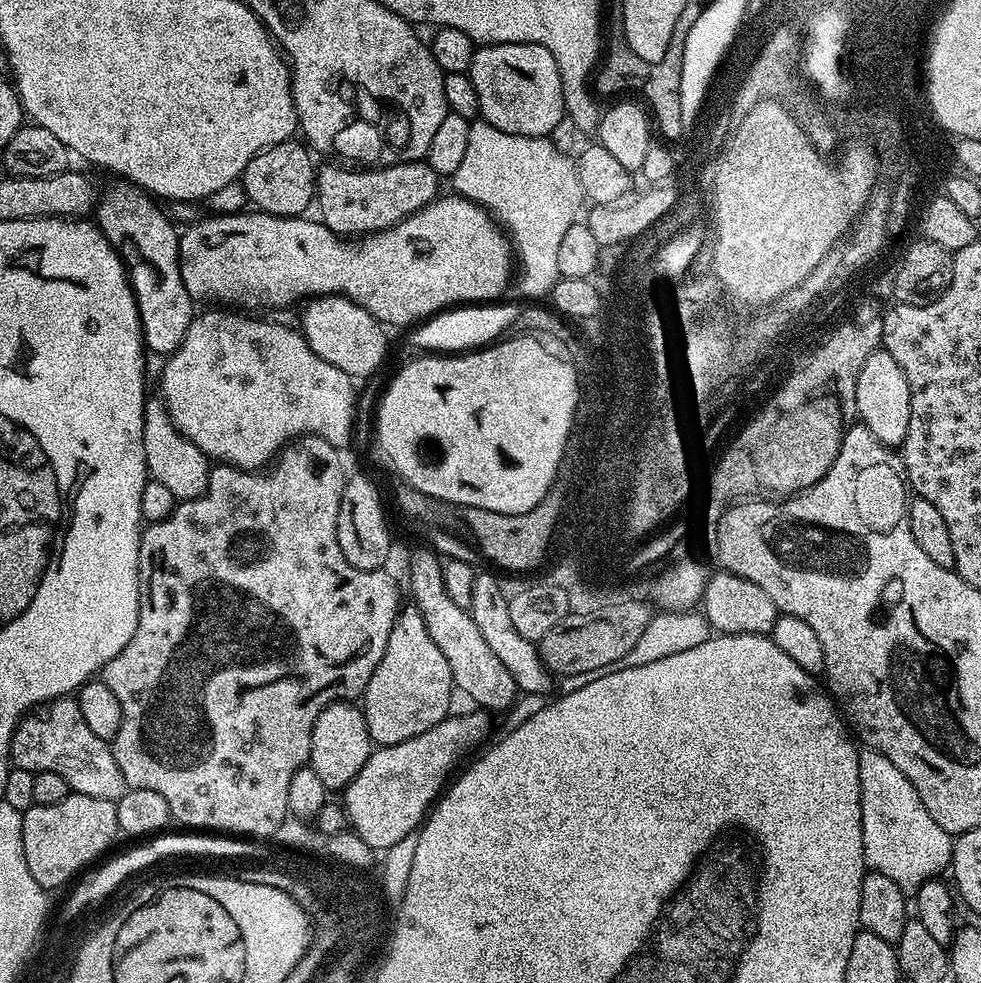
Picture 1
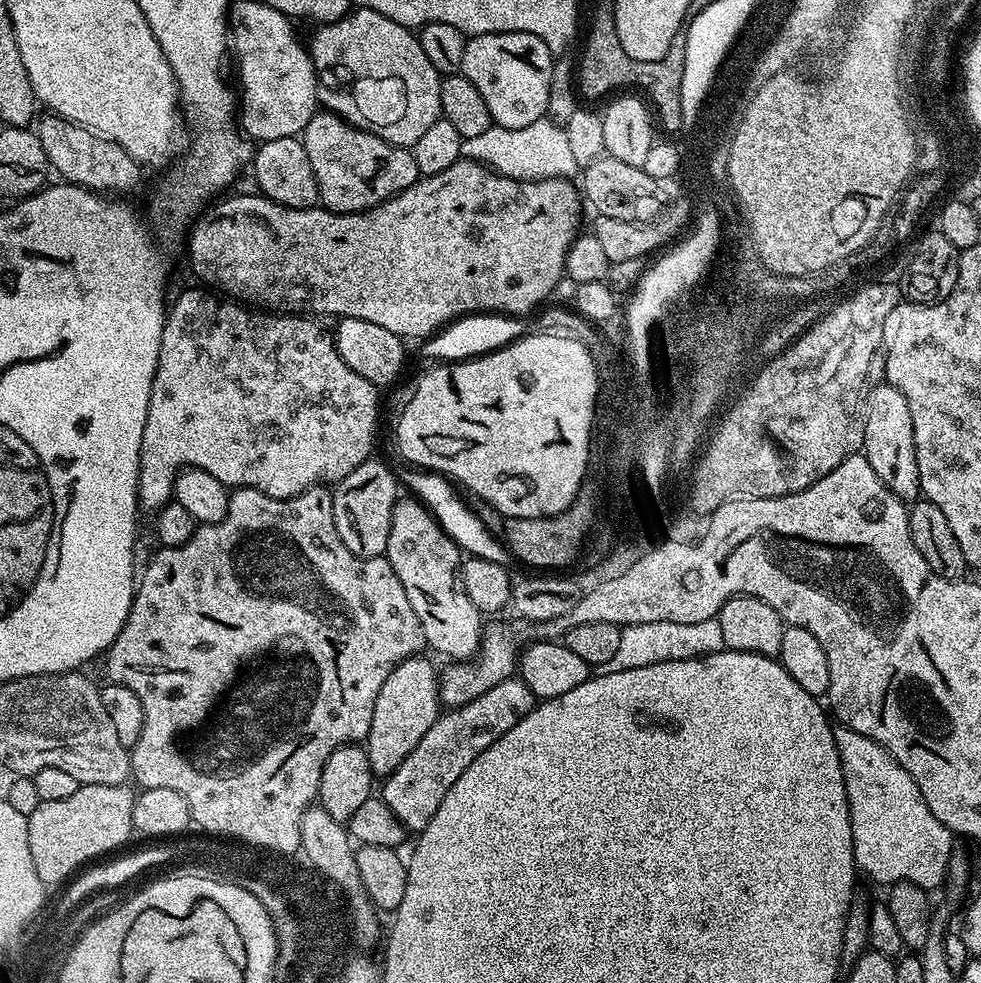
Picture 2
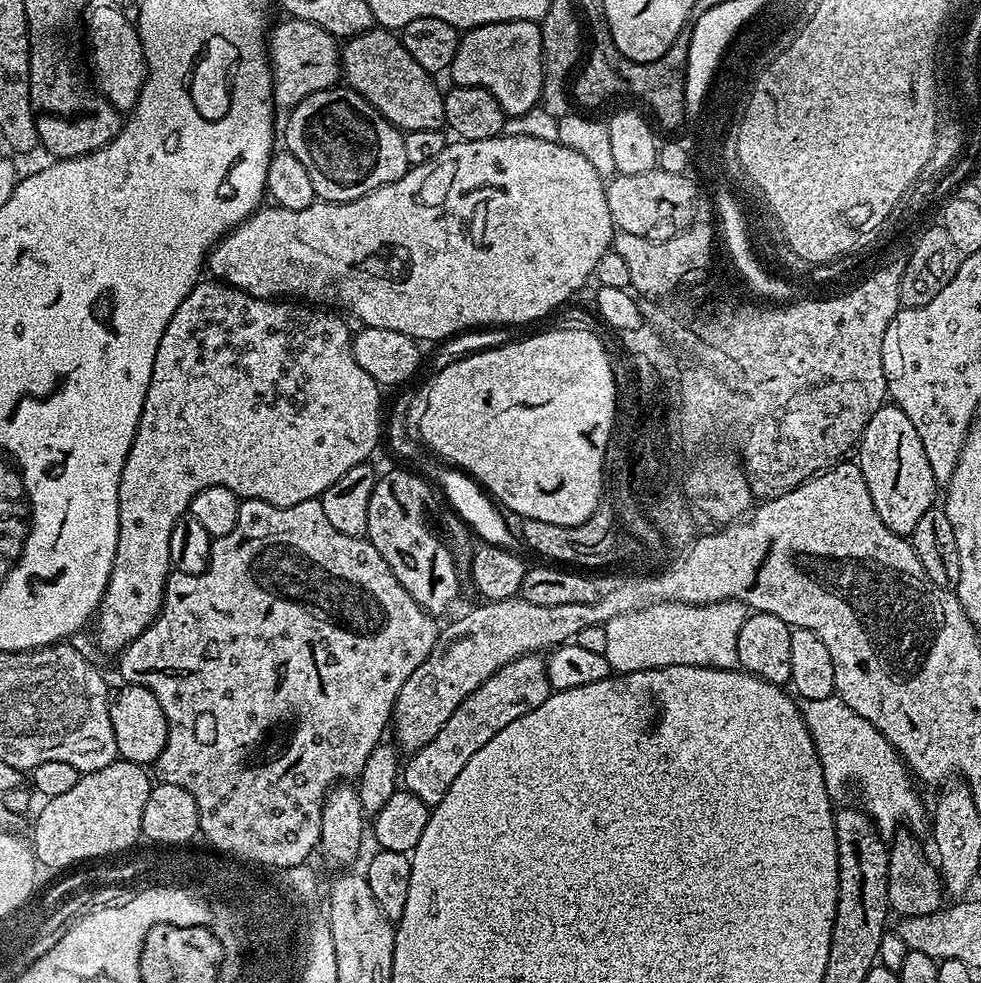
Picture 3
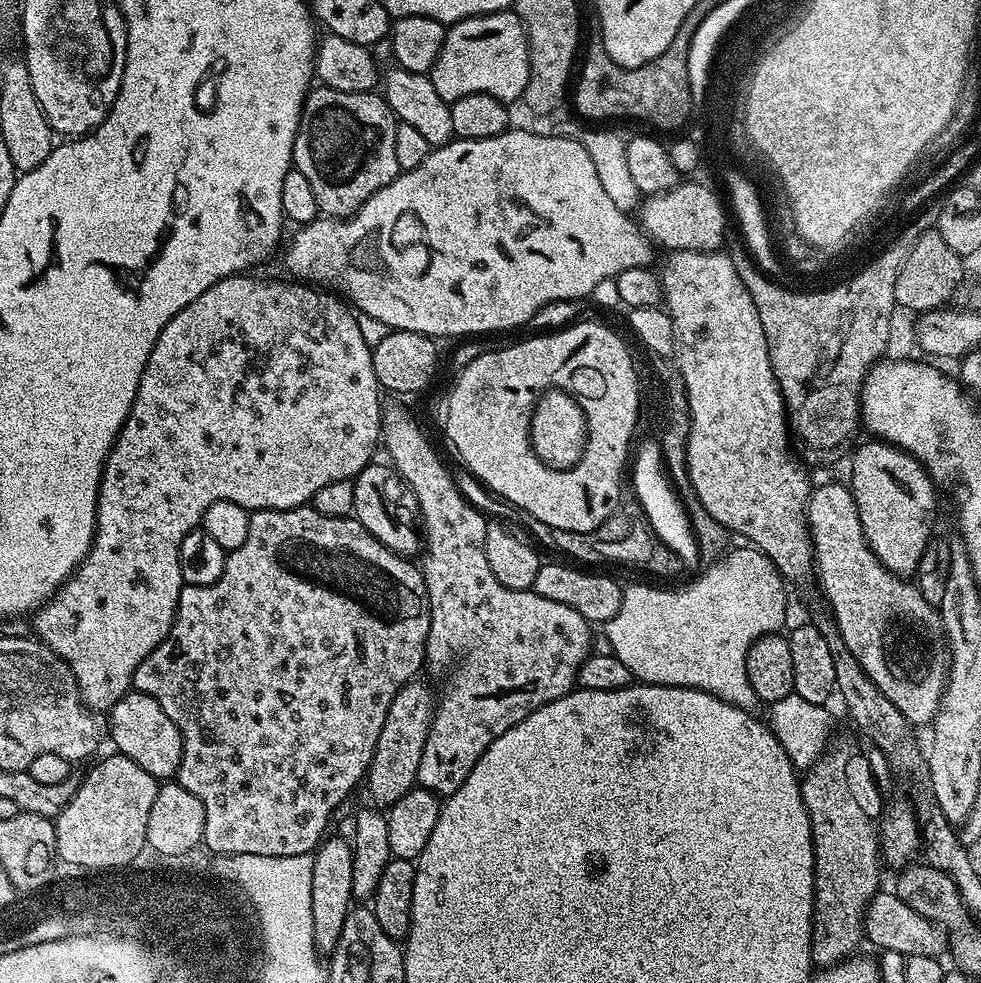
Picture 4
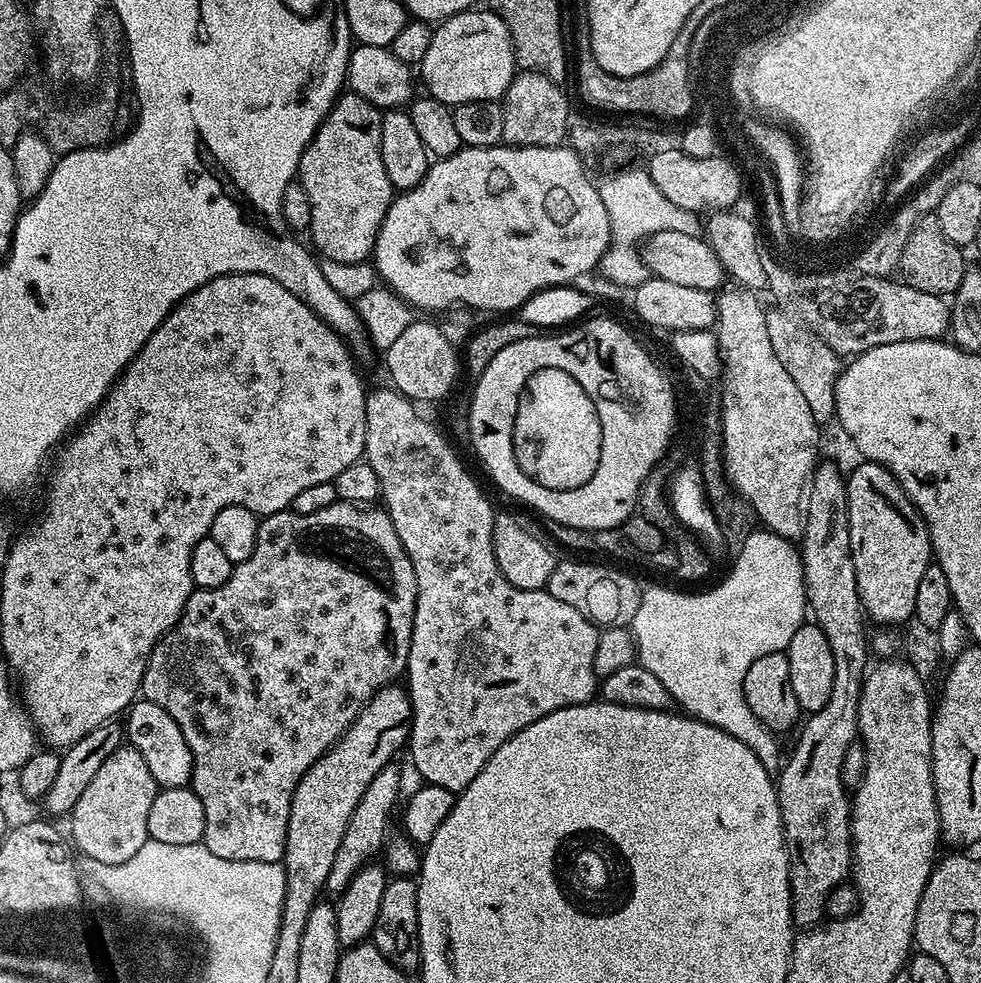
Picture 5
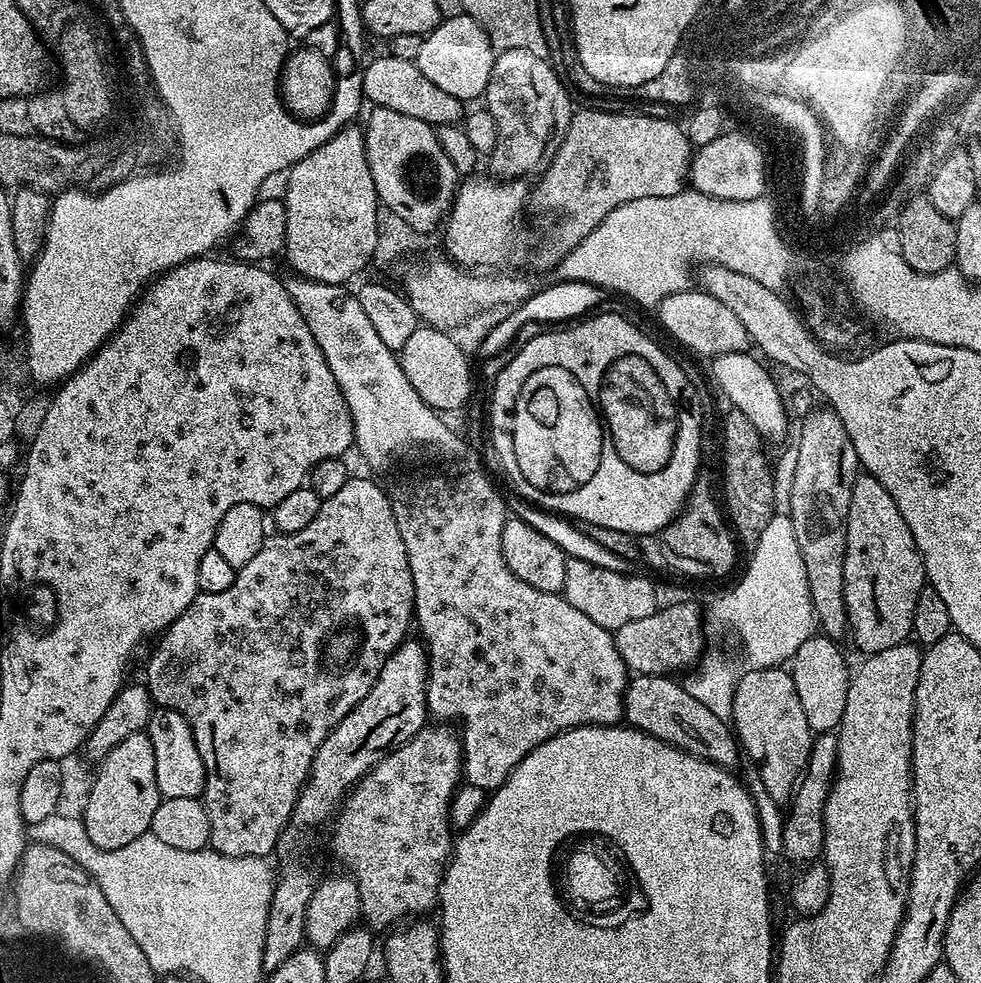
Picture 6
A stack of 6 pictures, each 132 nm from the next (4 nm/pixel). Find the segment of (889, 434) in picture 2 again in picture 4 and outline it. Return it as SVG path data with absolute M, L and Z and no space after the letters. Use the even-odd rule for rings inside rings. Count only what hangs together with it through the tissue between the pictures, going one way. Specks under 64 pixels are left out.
M875 438L869 441L852 456L852 497L858 506L866 542L878 562L895 576L908 578L915 573L918 562L922 562L922 550L933 539L938 488L909 452Z

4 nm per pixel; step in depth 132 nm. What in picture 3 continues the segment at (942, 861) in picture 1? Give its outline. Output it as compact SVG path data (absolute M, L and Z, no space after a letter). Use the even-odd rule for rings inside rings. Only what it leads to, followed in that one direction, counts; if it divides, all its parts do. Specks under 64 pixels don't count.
M835 694L826 698L800 700L799 706L822 762L823 776L831 796L838 798L849 784L855 786L860 792L859 807L885 838L895 836L901 826L927 825L928 810L920 801L919 794L912 789L907 765L873 723L855 713Z

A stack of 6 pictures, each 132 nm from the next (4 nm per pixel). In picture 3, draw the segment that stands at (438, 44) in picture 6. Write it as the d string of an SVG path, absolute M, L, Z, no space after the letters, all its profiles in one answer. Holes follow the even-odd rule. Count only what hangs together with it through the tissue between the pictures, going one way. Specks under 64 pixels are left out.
M511 20L467 29L460 37L458 54L454 54L454 62L450 69L451 76L453 85L485 88L489 91L501 104L505 117L526 114L539 105L540 91L544 85L544 51L539 23L534 20Z

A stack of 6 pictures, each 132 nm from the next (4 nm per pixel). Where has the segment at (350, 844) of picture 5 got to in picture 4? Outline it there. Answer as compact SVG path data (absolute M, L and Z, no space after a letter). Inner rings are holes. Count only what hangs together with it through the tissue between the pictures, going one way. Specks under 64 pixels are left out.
M420 678L412 680L394 694L394 702L390 702L390 710L386 710L386 722L382 722L382 734L378 734L378 746L374 746L366 785L372 799L369 801L381 810L391 808L402 794L417 787L418 762L422 762L422 750L426 746L426 734L430 734L434 711L434 692L422 681Z

